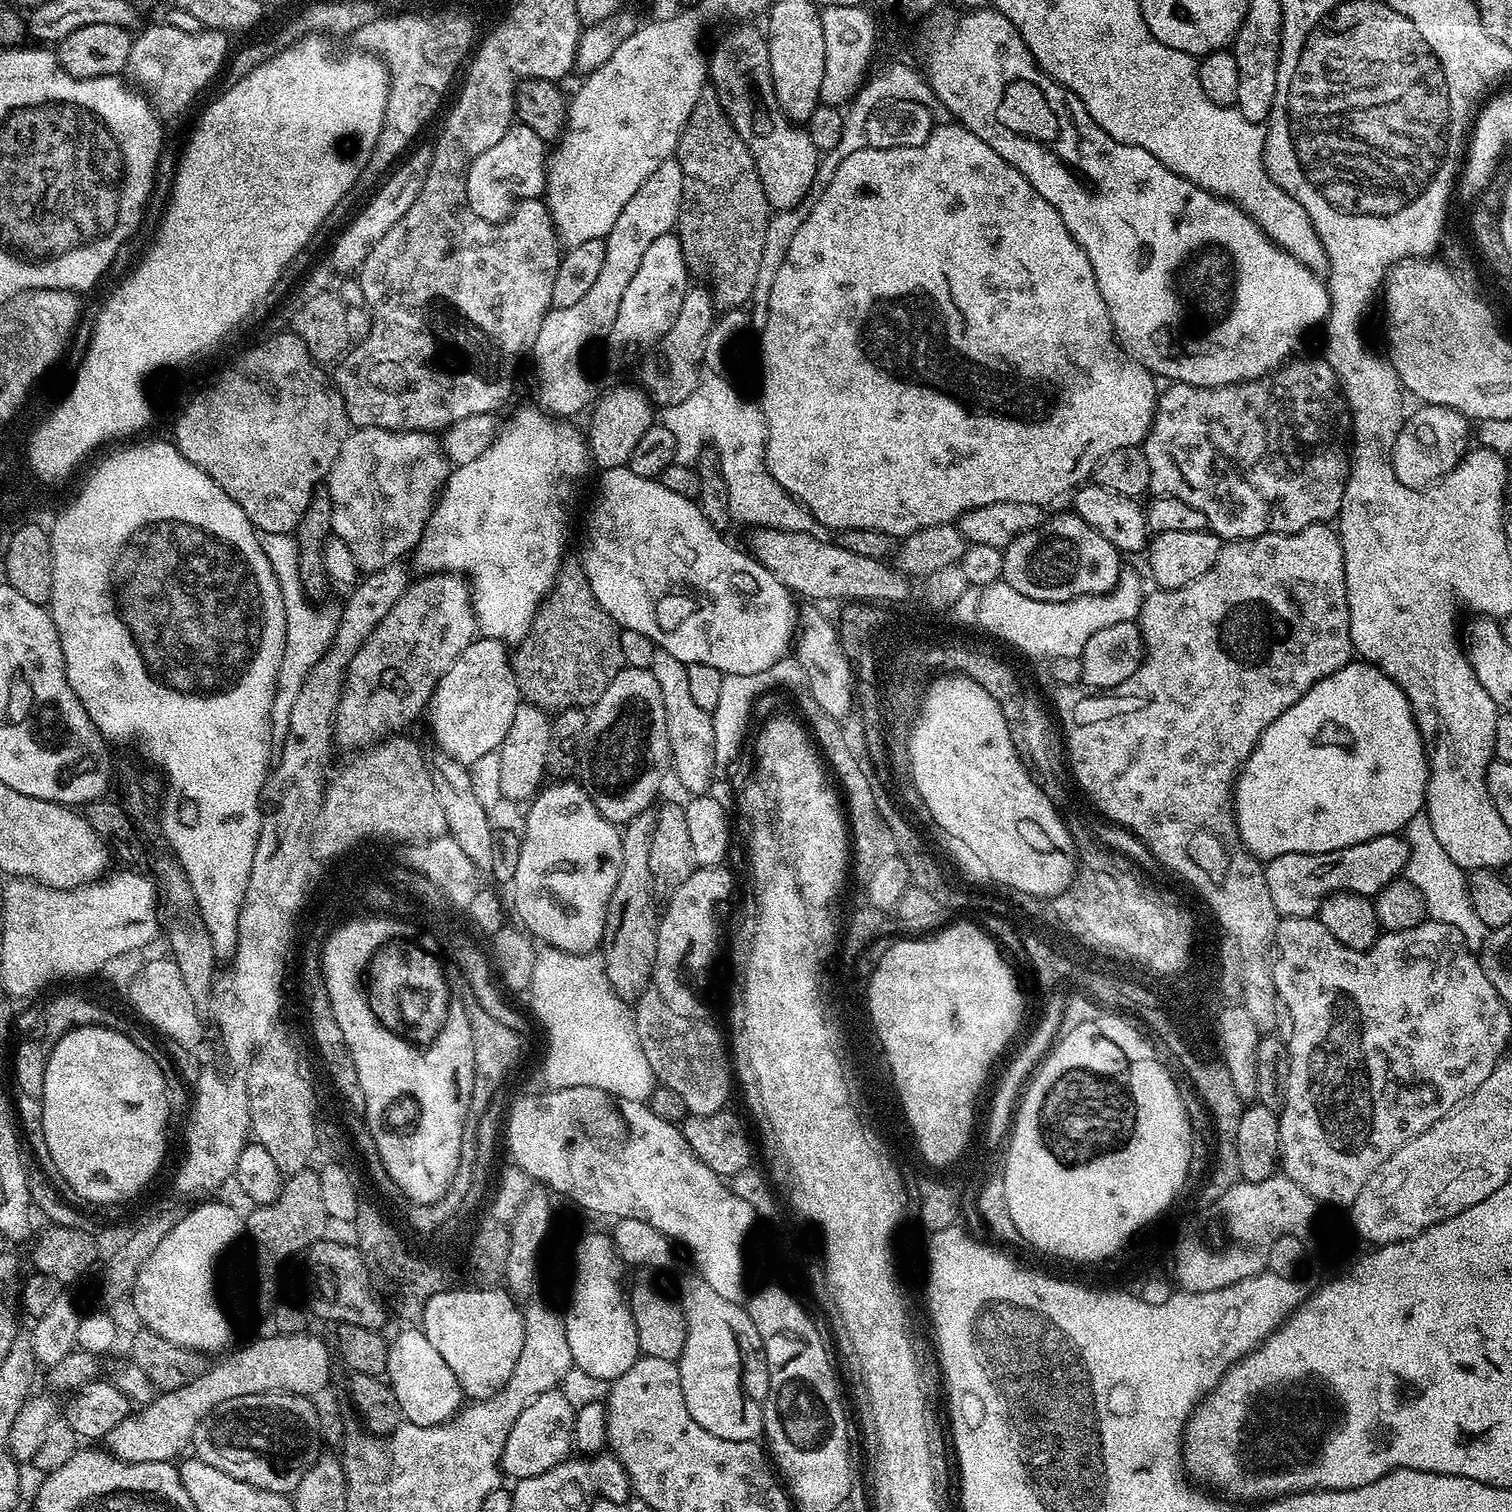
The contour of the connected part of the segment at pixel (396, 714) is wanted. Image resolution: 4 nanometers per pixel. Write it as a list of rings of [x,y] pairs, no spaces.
[[[429,573],[419,578],[409,583],[402,598],[377,623],[351,658],[333,720],[333,739],[339,747],[352,748],[350,750],[369,747],[389,732],[405,729],[402,727],[419,714],[421,717],[442,674],[477,637],[476,616],[468,582],[457,573]]]

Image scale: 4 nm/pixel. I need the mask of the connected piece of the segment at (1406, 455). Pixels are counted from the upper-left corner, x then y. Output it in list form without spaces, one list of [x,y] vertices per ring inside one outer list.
[[[1439,404],[1421,405],[1413,415],[1409,415],[1395,440],[1392,451],[1395,477],[1410,489],[1422,490],[1437,483],[1464,458],[1469,447],[1468,436],[1470,440],[1470,422],[1460,412]]]

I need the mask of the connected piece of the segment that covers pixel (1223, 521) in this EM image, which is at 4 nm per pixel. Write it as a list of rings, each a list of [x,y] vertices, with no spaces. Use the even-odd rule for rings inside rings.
[[[1327,359],[1320,360],[1300,360],[1289,363],[1287,366],[1261,378],[1258,380],[1250,380],[1242,384],[1227,384],[1221,388],[1199,388],[1198,386],[1190,386],[1189,384],[1178,384],[1175,382],[1167,385],[1168,389],[1161,391],[1158,396],[1156,406],[1157,412],[1176,412],[1176,420],[1168,420],[1168,424],[1164,424],[1164,420],[1160,420],[1160,440],[1156,440],[1156,448],[1152,448],[1152,465],[1149,466],[1149,484],[1148,487],[1155,495],[1164,495],[1164,484],[1168,484],[1168,488],[1176,488],[1176,492],[1180,492],[1180,496],[1184,496],[1182,502],[1190,502],[1190,506],[1194,506],[1194,510],[1202,510],[1202,514],[1206,514],[1208,519],[1208,528],[1215,532],[1217,536],[1225,541],[1234,540],[1251,540],[1254,536],[1265,536],[1268,532],[1301,532],[1303,528],[1309,528],[1312,524],[1322,524],[1332,522],[1340,515],[1340,507],[1342,506],[1342,498],[1344,491],[1348,485],[1348,469],[1350,467],[1350,433],[1352,430],[1352,413],[1349,409],[1347,399],[1340,387],[1340,382],[1336,378],[1336,372]]]

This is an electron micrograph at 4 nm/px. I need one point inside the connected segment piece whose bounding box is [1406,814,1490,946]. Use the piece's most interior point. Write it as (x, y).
(1443, 884)

